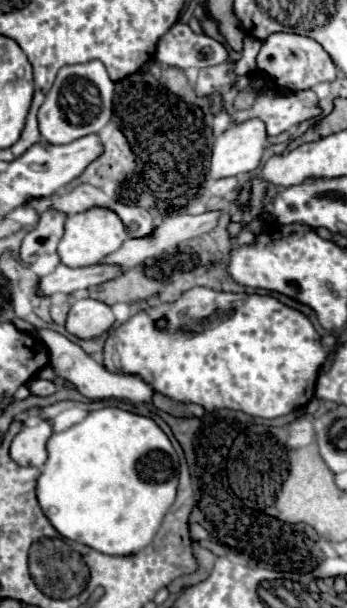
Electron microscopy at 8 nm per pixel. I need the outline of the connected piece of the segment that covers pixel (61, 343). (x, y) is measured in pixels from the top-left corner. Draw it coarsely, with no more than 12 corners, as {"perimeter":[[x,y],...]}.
{"perimeter":[[54,329],[36,333],[56,375],[88,399],[152,403],[134,375],[106,371]]}

